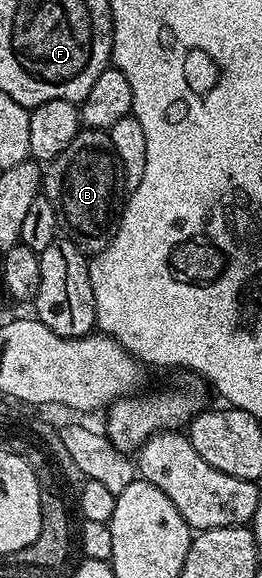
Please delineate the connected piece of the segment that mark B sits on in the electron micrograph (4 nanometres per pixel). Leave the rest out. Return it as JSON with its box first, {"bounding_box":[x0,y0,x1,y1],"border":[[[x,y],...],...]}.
{"bounding_box":[42,128,122,259],"border":[[[81,128],[80,133],[58,155],[54,160],[47,162],[42,173],[42,193],[50,199],[58,218],[58,225],[66,232],[67,240],[74,242],[78,251],[82,251],[84,256],[91,259],[97,257],[112,242],[112,237],[116,233],[118,224],[118,206],[121,204],[120,193],[122,194],[122,173],[118,168],[116,160],[116,148],[112,142],[111,132],[102,129]]]}

